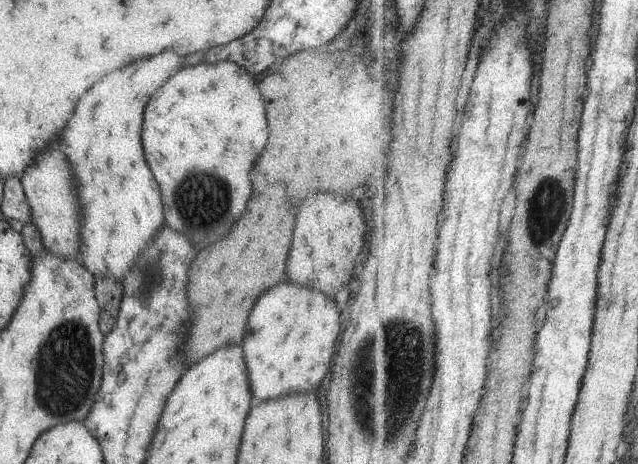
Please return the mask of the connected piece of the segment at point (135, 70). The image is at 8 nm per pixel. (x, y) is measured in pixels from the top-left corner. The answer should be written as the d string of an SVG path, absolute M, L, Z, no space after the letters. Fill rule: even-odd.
M167 50L167 52L158 52L156 55L135 60L127 66L122 66L119 70L113 70L109 74L105 74L99 82L95 82L95 86L91 86L85 94L81 94L81 98L77 100L77 106L75 110L71 112L71 118L67 120L63 132L61 132L61 152L65 154L73 174L75 174L75 188L77 188L77 196L79 196L79 204L83 206L81 208L81 216L79 216L79 263L93 276L93 278L109 278L115 279L117 282L121 282L124 272L128 270L130 264L136 259L136 256L140 253L141 249L145 248L149 239L153 236L153 233L157 233L164 222L162 202L159 196L159 185L154 179L153 173L150 171L146 160L144 159L143 147L141 144L141 129L142 129L142 114L144 113L144 106L147 104L151 93L161 86L172 74L175 74L181 67L182 57L173 50Z

